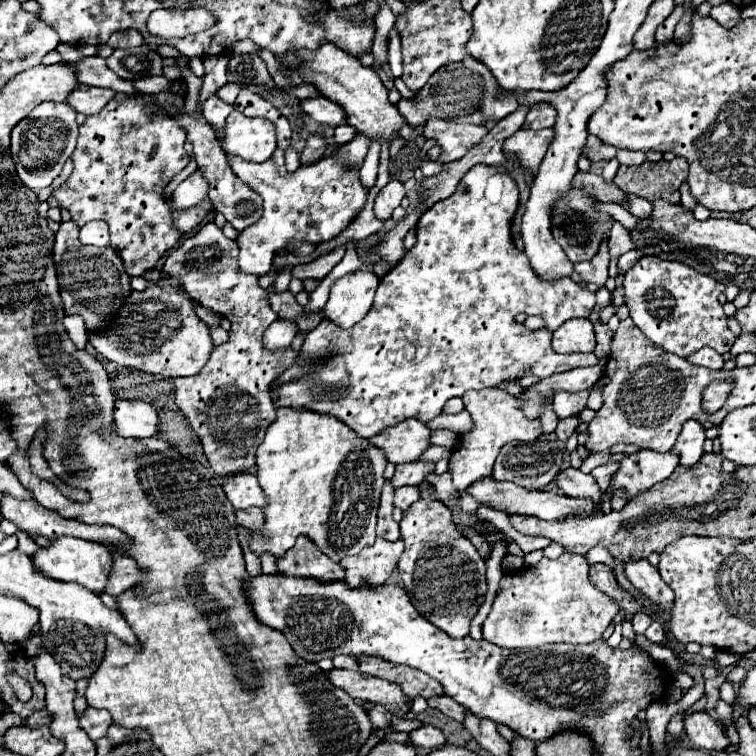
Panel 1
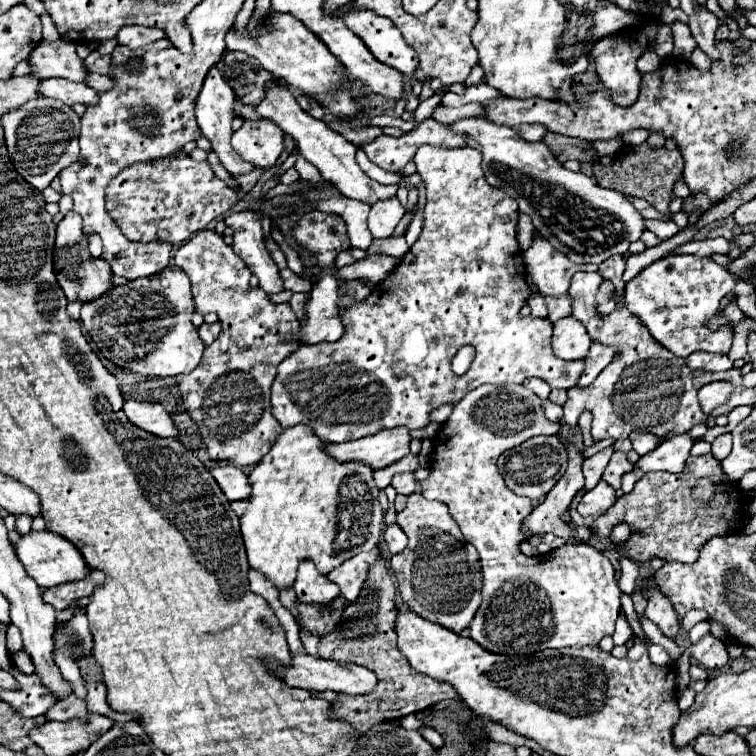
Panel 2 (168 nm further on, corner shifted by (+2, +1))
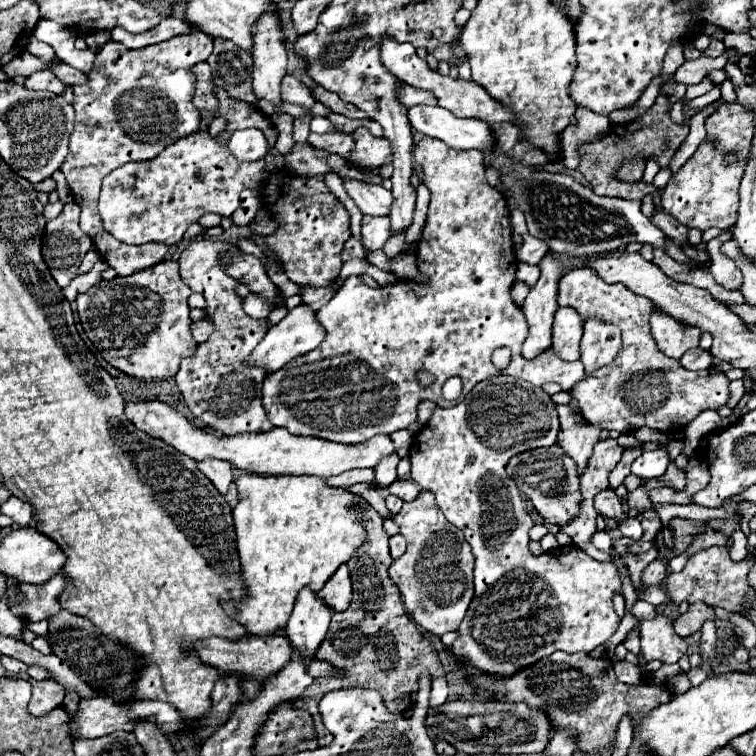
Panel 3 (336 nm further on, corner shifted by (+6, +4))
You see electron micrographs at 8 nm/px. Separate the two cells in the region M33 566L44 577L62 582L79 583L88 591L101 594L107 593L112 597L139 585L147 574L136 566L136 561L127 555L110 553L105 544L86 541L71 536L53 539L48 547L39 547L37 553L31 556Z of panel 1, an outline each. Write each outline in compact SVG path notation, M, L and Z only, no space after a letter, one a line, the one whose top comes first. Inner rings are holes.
M62 536L53 539L48 547L39 547L37 553L31 556L31 561L33 561L34 569L42 573L44 577L56 581L79 583L88 591L101 594L106 587L113 556L114 554L108 551L105 544Z
M116 554L112 558L112 566L103 593L112 597L139 585L147 577L145 572L138 569L136 561L127 555Z

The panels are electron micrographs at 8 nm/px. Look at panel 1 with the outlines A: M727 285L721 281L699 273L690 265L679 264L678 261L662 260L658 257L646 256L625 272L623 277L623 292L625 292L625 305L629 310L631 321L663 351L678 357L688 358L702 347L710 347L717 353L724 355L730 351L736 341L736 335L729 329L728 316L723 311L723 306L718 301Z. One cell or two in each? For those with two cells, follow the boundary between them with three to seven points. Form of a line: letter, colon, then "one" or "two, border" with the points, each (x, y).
A: one

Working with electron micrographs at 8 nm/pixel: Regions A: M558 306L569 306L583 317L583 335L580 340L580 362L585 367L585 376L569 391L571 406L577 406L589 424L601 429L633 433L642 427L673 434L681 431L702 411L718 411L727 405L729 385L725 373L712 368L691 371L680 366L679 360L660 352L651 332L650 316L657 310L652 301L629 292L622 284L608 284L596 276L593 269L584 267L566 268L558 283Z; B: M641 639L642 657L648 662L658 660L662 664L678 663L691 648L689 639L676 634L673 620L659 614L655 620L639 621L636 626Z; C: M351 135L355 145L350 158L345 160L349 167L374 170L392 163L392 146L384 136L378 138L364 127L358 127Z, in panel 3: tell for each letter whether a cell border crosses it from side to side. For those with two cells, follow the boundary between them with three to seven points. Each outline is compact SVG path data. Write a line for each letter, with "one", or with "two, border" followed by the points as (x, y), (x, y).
A: two, border (583, 318), (591, 315), (601, 317), (620, 329), (621, 338), (613, 359), (585, 374)
B: one
C: one

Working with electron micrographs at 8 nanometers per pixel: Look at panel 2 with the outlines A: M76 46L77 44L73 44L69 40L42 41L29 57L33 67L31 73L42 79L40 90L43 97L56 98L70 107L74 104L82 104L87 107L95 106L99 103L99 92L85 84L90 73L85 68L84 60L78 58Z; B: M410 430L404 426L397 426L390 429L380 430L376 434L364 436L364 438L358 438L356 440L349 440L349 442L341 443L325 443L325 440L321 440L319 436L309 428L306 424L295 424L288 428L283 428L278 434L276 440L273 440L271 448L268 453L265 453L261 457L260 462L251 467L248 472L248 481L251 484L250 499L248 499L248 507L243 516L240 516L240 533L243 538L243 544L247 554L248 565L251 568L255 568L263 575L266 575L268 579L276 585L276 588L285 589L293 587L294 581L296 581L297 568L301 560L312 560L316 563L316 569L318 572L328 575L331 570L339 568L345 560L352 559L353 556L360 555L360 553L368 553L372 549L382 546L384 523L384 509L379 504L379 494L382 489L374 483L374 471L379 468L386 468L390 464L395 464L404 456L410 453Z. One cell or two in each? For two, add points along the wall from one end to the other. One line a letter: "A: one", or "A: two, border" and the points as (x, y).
A: two, border (42, 80), (48, 77), (63, 77), (71, 81), (84, 83)
B: two, border (325, 443), (324, 448), (335, 459), (341, 461), (358, 459), (367, 463), (375, 470)

